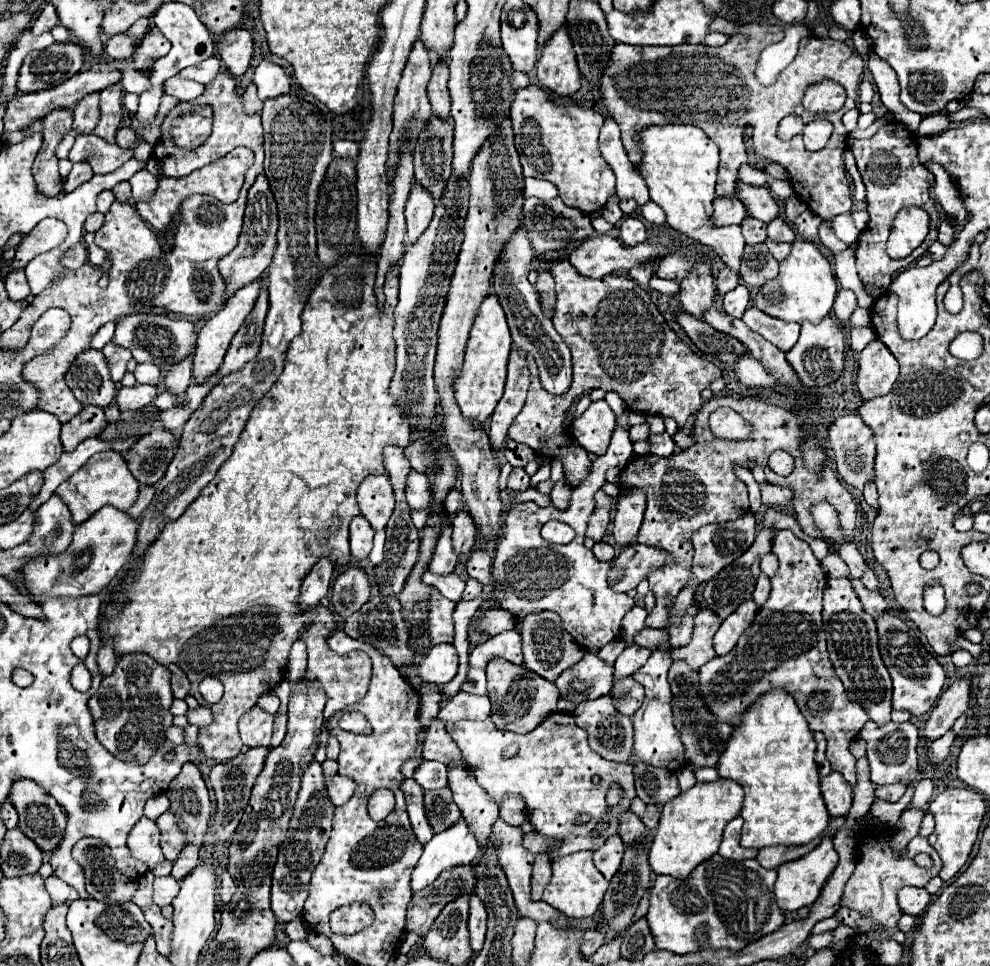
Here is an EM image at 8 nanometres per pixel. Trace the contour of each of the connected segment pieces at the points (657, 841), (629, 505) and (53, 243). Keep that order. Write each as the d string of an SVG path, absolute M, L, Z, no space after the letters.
M717 778L715 782L697 782L691 790L681 792L677 798L663 806L663 814L659 820L659 828L655 832L649 864L655 874L669 874L673 878L687 878L691 870L703 860L717 854L723 828L739 816L743 806L743 788L725 778Z
M629 490L619 496L617 514L613 520L613 538L619 548L629 546L641 526L645 512L645 494L641 490Z
M45 218L41 220L19 244L15 260L11 264L13 270L17 268L25 268L27 262L31 258L35 258L41 252L47 252L51 248L57 248L67 236L67 226L65 222L57 220L57 218Z

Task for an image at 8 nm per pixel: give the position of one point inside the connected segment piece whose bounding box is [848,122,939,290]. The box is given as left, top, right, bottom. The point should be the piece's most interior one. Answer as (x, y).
(887, 161)

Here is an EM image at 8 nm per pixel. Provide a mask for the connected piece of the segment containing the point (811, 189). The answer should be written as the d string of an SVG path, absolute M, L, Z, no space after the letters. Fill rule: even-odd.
M745 24L743 30L725 46L629 46L617 44L613 48L613 56L609 60L609 68L605 68L605 76L601 80L603 102L607 104L609 114L621 128L621 140L633 164L641 162L641 148L637 146L635 132L651 124L693 124L699 126L721 152L721 164L717 174L717 196L733 196L739 168L748 162L743 129L751 127L753 150L759 158L777 162L789 172L791 186L795 194L823 220L829 220L837 214L849 212L853 206L851 200L851 184L847 180L847 172L843 166L843 150L847 148L847 130L841 124L841 116L855 106L857 88L863 74L863 58L847 44L831 38L807 36L799 42L799 52L795 60L781 72L773 86L761 86L755 76L755 62L759 52L781 40L781 32L775 32L775 26L765 30L765 24ZM723 72L739 72L739 78L723 78ZM831 78L845 86L847 100L845 106L837 112L811 113L805 110L802 97L807 84L817 80ZM796 114L804 124L817 118L829 120L835 128L827 142L827 146L819 152L809 152L803 146L801 134L791 138L789 142L781 142L777 138L777 126L783 116ZM747 115L755 115L751 125Z

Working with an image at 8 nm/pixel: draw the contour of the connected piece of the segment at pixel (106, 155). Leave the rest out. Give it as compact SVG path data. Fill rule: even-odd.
M77 134L75 146L69 152L71 162L87 160L95 174L109 174L123 166L133 156L133 150L123 150L117 144L109 144L95 134Z

